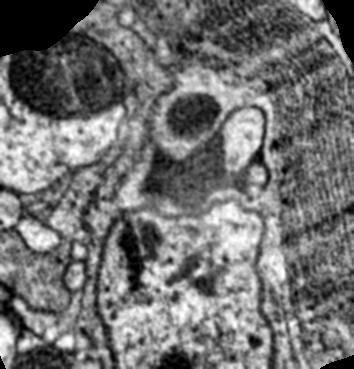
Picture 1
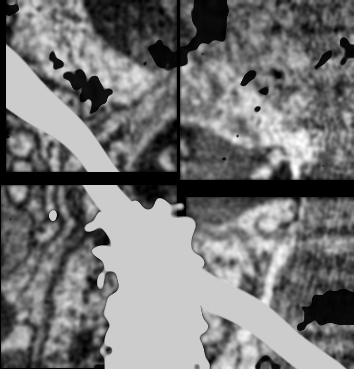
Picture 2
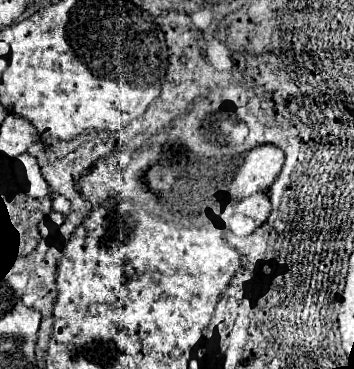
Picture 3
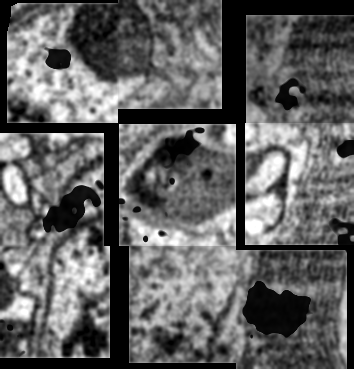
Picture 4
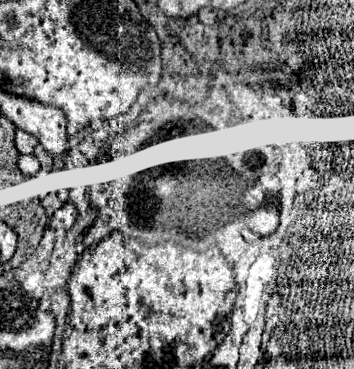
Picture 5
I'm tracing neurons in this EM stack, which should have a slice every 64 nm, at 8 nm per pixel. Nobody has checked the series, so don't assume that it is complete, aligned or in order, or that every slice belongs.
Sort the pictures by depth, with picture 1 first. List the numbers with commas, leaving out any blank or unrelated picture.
1, 3, 4, 2, 5

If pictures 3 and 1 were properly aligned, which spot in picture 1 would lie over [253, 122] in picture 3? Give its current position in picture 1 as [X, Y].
[222, 97]

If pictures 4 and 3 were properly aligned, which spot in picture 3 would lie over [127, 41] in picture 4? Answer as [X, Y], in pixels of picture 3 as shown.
[142, 55]

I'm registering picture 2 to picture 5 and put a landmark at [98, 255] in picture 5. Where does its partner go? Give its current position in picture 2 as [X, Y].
[87, 259]

